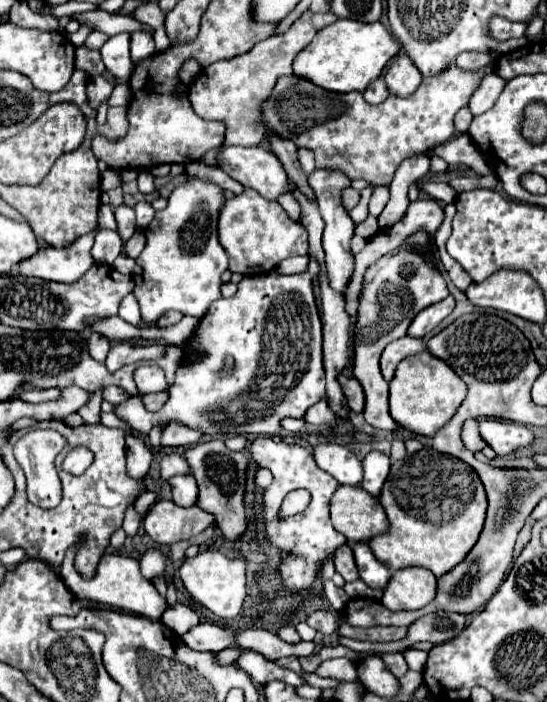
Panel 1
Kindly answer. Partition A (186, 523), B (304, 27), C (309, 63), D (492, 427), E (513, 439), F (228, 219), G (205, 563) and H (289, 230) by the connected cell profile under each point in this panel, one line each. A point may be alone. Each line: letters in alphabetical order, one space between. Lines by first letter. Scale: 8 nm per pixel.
A
B
C
D E
F H
G

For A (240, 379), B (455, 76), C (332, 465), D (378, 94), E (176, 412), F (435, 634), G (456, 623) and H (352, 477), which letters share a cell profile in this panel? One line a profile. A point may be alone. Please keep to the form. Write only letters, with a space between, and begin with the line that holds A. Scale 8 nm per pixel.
A E
B
C H
D
F G

